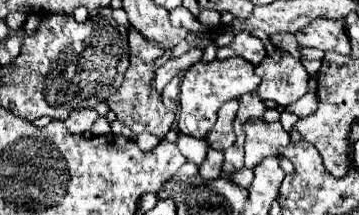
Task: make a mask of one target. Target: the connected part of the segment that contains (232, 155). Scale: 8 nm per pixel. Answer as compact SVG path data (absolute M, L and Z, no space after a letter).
M237 118L237 120L233 122L233 126L235 126L237 140L235 140L235 144L233 144L231 148L223 150L223 156L225 156L225 160L223 160L223 168L221 168L221 176L223 176L223 178L229 178L231 174L235 174L237 170L243 168L243 146L245 146L243 120Z

